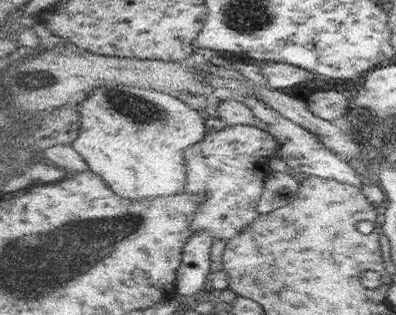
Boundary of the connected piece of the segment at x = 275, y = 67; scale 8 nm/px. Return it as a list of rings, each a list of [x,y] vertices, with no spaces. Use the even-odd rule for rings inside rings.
[[[267,60],[259,63],[262,68],[262,74],[268,79],[268,86],[276,89],[280,87],[296,87],[300,83],[313,81],[314,77],[316,77],[313,71],[294,64]]]

